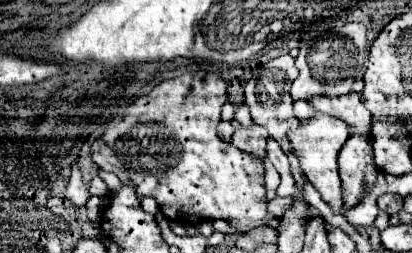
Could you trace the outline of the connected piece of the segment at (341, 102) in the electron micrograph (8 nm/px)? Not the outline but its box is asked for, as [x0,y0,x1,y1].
[306,94,370,134]

